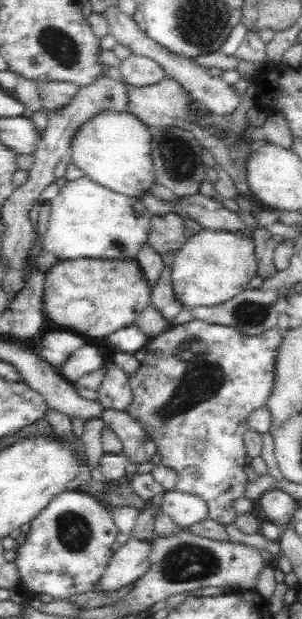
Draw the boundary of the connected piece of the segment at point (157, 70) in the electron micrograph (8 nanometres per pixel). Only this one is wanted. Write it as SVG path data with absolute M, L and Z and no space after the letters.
M131 54L120 65L121 76L133 87L146 87L157 84L166 78L157 62L147 57Z

